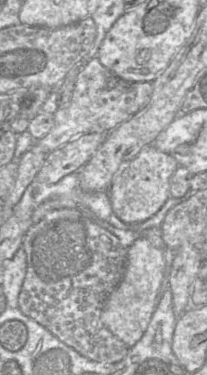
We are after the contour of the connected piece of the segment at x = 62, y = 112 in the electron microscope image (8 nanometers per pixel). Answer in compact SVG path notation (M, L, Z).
M92 58L79 66L79 73L75 81L71 99L66 106L57 108L54 113L54 125L50 132L43 138L35 141L34 144L41 148L45 153L49 153L79 135L89 133L109 133L147 105L152 92L152 82L128 82L104 67L98 58Z

